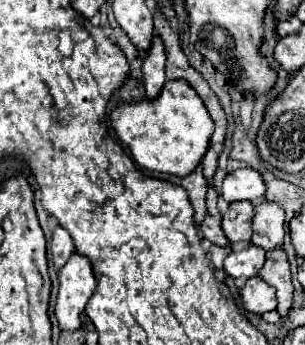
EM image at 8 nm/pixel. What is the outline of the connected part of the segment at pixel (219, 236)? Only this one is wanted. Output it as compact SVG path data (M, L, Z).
M207 215L203 225L201 225L201 237L219 245L219 247L229 247L231 243L227 241L223 229L221 229L221 217L213 217L213 215Z

